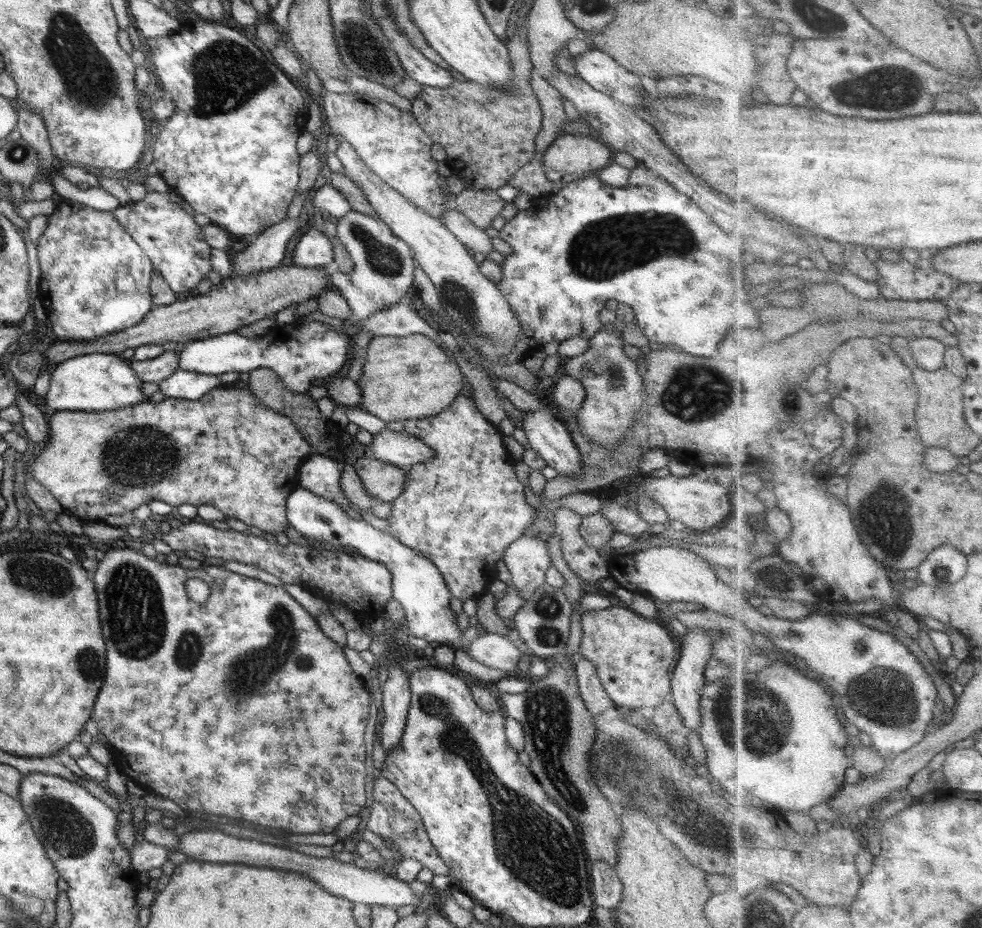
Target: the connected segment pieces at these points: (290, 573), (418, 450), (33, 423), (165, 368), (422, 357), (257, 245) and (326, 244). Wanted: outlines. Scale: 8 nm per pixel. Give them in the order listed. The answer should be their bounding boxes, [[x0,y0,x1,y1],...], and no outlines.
[[162,521,393,624],[368,428,434,468],[14,394,50,449],[130,352,178,382],[356,334,464,422],[228,218,299,276],[294,227,334,268]]

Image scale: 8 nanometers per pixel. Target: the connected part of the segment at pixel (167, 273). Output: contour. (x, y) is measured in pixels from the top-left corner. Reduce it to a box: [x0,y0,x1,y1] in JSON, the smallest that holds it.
[111,191,211,293]

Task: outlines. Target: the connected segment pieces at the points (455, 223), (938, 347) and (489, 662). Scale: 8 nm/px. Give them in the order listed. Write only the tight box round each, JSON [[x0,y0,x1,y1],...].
[[440,208,495,258],[909,337,950,371],[466,632,527,672]]

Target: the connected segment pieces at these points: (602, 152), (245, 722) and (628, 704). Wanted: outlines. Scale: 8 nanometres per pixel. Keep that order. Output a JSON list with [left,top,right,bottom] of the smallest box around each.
[[542,134,615,174],[91,548,371,834],[579,605,680,711]]

